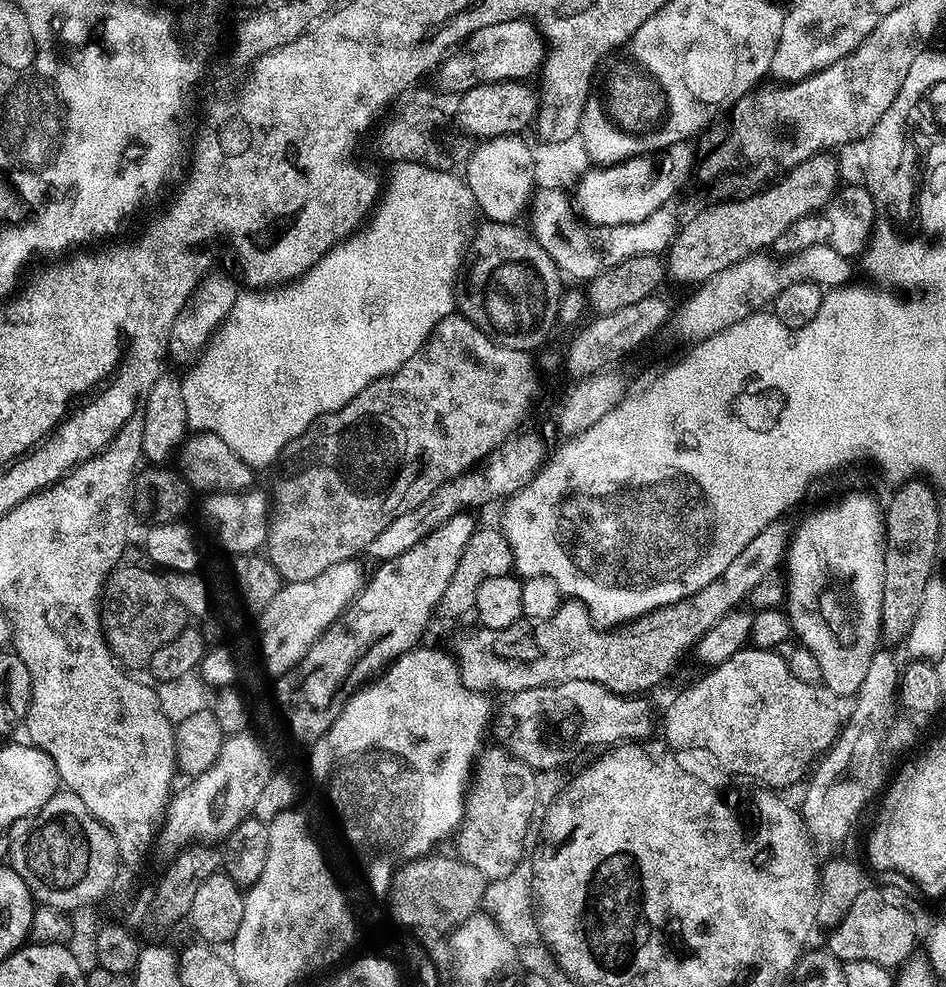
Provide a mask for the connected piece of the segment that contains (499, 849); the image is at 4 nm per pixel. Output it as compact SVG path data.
M502 746L487 747L479 756L476 773L465 797L464 820L455 840L455 853L489 881L501 880L525 859L530 824L538 804L538 774Z

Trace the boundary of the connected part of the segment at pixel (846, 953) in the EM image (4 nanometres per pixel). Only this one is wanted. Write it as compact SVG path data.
M865 886L862 891L854 898L854 902L850 902L850 908L844 912L844 917L840 919L836 925L831 929L832 932L828 936L828 945L826 945L827 951L833 954L839 961L845 962L849 960L862 959L867 962L876 962L878 965L882 967L889 968L891 970L899 969L901 966L908 963L909 960L913 959L916 946L918 948L918 940L916 944L916 924L912 921L912 916L907 912L904 908L899 908L898 905L895 904L892 900L887 900L886 897L883 896L882 893L879 892L878 889L872 888L872 886Z

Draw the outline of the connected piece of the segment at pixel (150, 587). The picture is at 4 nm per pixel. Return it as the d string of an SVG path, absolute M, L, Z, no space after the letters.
M117 567L104 584L104 594L100 597L100 625L104 627L104 637L117 661L125 669L144 670L154 650L178 638L180 631L186 627L186 617L182 606L170 598L167 583L159 580L151 567L124 567Z

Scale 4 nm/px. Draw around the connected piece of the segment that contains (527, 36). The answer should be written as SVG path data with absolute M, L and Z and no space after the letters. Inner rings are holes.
M531 19L500 22L484 26L463 43L464 52L456 52L439 65L440 84L448 92L463 94L474 86L493 84L503 80L527 81L541 71L546 59L546 41Z

